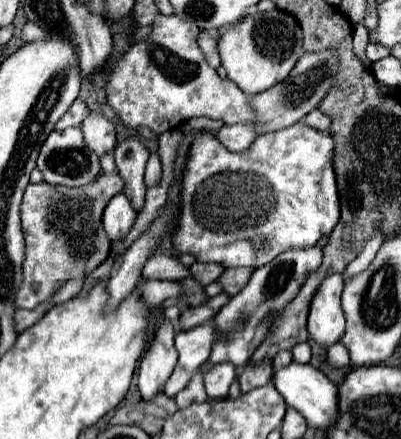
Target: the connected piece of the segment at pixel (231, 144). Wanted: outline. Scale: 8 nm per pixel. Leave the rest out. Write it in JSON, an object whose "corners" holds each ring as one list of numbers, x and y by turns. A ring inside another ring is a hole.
{"corners":[[224,125,216,137,230,151,246,151,256,139,256,131,252,125]]}

